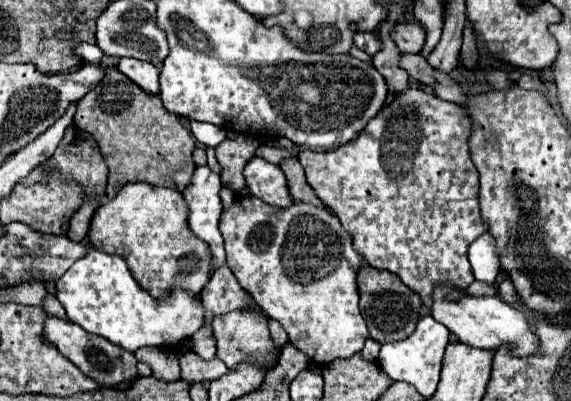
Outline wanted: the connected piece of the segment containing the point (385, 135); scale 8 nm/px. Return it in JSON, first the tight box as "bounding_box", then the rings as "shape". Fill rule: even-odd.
{"bounding_box":[297,87,487,307],"shape":[[[409,87],[405,93],[395,95],[393,101],[385,109],[379,111],[379,115],[369,121],[369,125],[361,131],[361,135],[357,139],[353,139],[347,145],[341,145],[339,149],[333,149],[333,151],[303,149],[297,157],[305,169],[307,183],[313,187],[315,195],[323,199],[325,207],[329,207],[339,217],[343,227],[353,235],[353,245],[365,257],[365,261],[375,269],[381,269],[381,271],[387,269],[389,273],[397,275],[411,291],[419,293],[419,297],[423,299],[423,303],[427,307],[433,301],[433,287],[435,285],[451,283],[451,285],[457,285],[459,289],[465,289],[465,287],[469,287],[469,283],[475,281],[469,259],[467,259],[467,249],[479,235],[483,235],[487,231],[487,223],[481,219],[481,213],[479,213],[479,175],[477,175],[477,169],[475,169],[471,155],[469,155],[469,135],[471,135],[471,117],[461,105],[443,101],[437,95],[429,95],[429,93],[421,91],[419,87]],[[387,171],[409,171],[409,173],[403,179],[391,181]]]}

